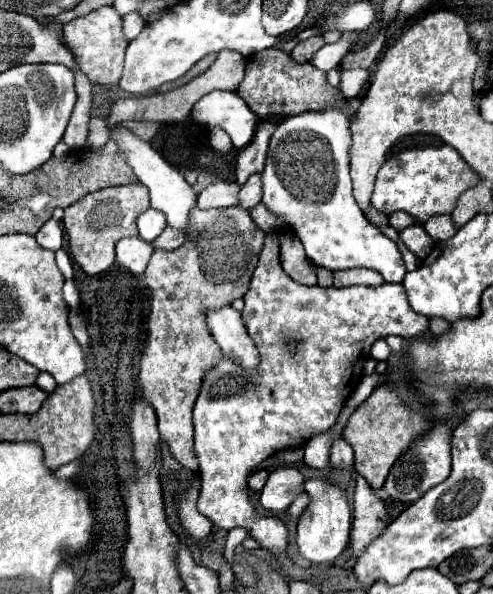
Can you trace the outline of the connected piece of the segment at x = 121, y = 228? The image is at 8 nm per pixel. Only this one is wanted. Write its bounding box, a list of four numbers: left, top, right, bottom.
[64,182,148,276]

